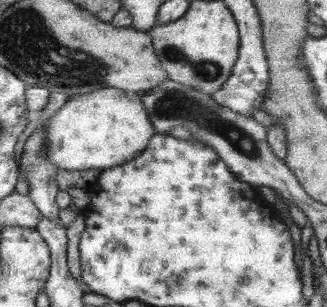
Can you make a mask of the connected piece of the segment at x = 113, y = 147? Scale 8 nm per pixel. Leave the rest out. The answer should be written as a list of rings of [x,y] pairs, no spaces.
[[[105,87],[103,91],[95,91],[89,95],[70,97],[71,99],[45,122],[46,141],[43,145],[47,149],[47,159],[58,170],[111,170],[141,155],[147,149],[149,139],[157,133],[137,95]]]

